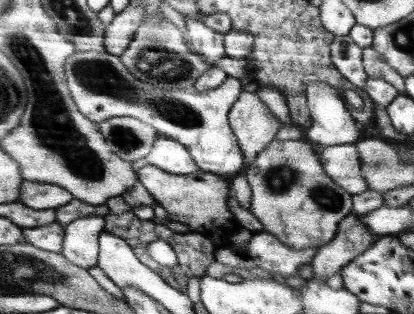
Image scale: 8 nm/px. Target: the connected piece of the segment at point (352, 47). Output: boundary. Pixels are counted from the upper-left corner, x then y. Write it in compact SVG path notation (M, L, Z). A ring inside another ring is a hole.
M338 35L330 43L330 56L336 70L358 88L365 89L369 77L363 67L363 48L350 35Z

